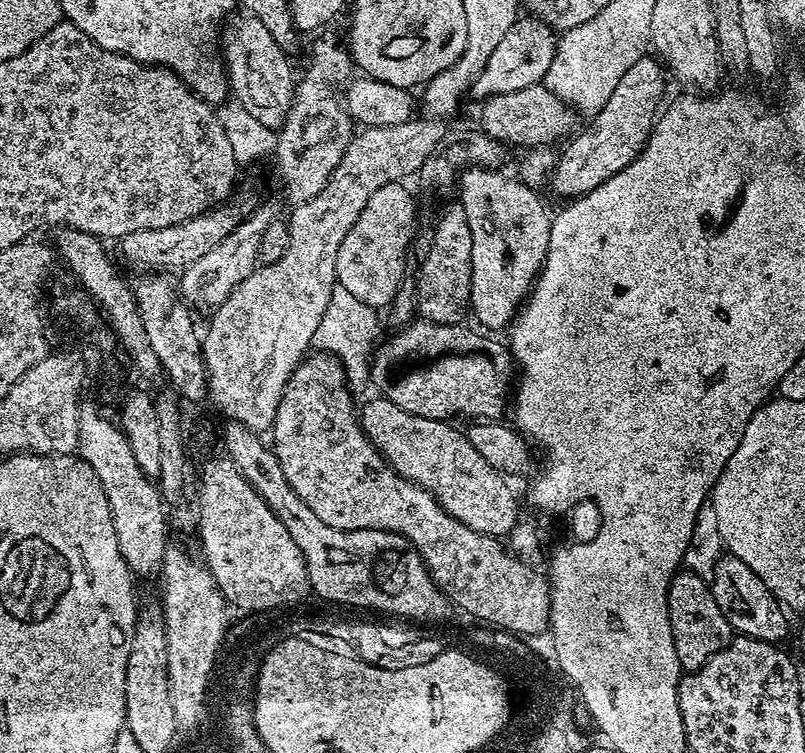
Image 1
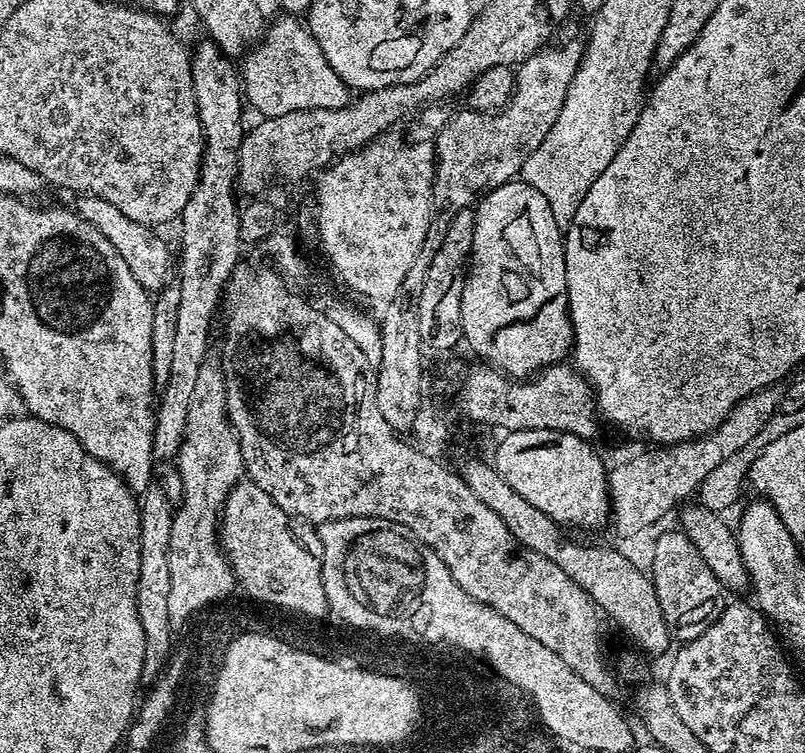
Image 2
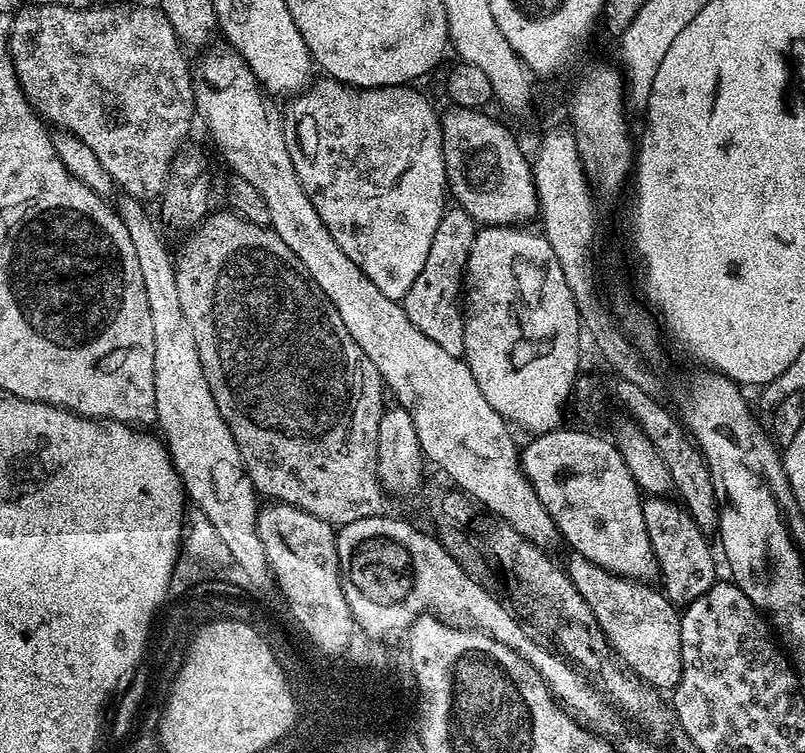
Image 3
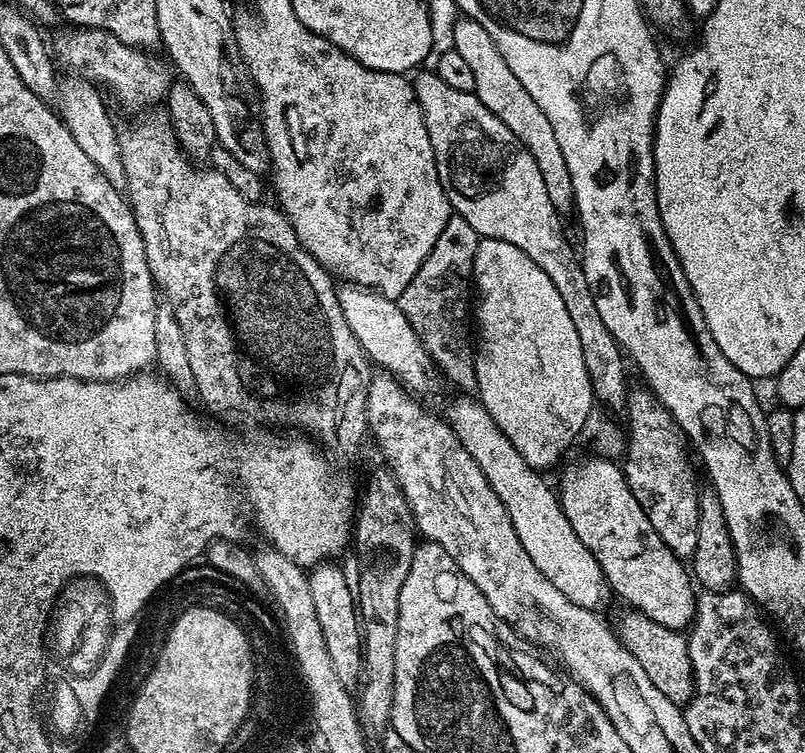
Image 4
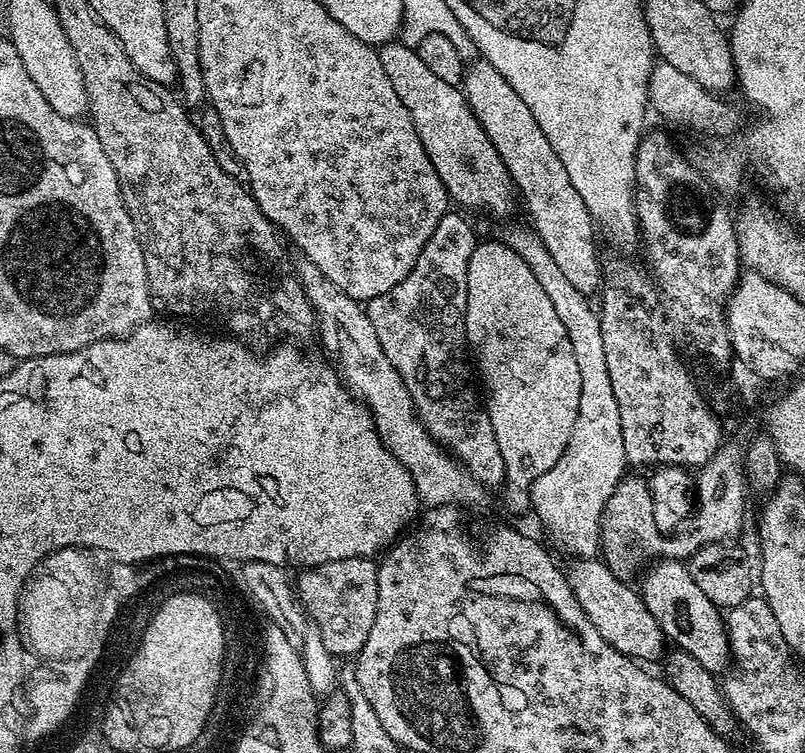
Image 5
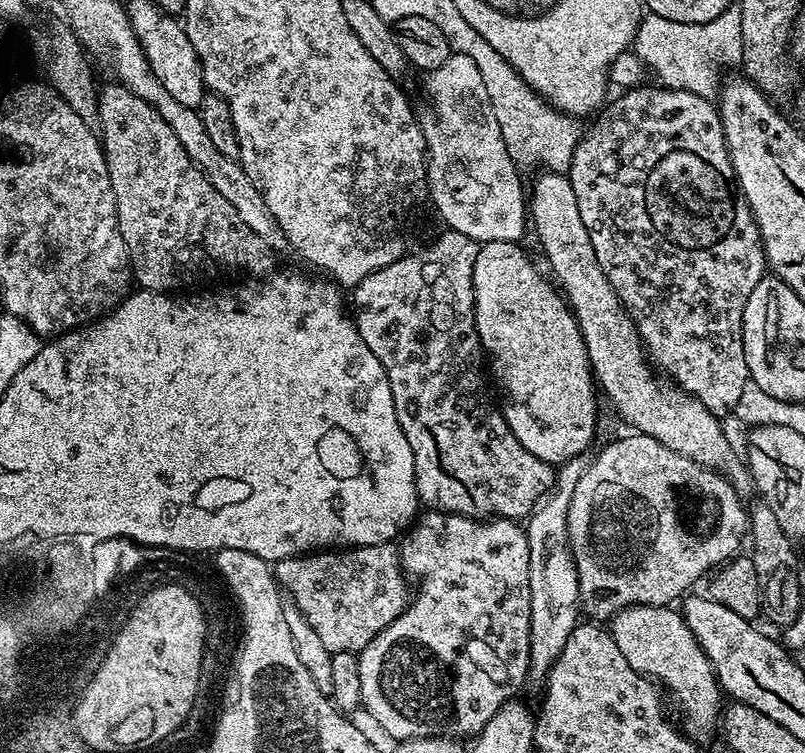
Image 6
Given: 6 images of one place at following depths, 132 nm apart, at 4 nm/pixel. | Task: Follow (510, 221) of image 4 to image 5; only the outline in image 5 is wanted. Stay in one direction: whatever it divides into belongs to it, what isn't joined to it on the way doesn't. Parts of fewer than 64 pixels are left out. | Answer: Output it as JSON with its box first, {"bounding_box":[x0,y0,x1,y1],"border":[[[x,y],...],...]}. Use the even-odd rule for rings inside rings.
{"bounding_box":[379,42,518,216],"border":[[[403,42],[379,45],[382,70],[386,70],[386,78],[390,78],[390,86],[394,86],[394,94],[402,106],[410,114],[414,122],[414,130],[418,130],[418,138],[422,138],[422,146],[434,166],[438,170],[438,178],[442,178],[444,189],[448,191],[449,201],[461,209],[473,208],[476,212],[489,212],[492,216],[504,216],[515,204],[518,204],[518,189],[512,183],[512,176],[506,168],[506,162],[498,154],[494,142],[486,134],[486,130],[478,122],[478,118],[470,110],[468,99],[457,85],[442,82],[438,74],[433,74],[426,67],[426,62],[416,53],[415,47]]]}

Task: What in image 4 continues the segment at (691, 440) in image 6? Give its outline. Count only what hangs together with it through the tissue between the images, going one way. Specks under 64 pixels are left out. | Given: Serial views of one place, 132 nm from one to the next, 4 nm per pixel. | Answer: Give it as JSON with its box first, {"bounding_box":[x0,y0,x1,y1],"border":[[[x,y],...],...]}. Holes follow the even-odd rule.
{"bounding_box":[452,18,573,213],"border":[[[460,18],[454,26],[452,47],[455,52],[462,54],[462,58],[466,58],[470,71],[474,74],[475,94],[482,106],[486,106],[490,114],[502,118],[502,122],[510,126],[514,138],[518,138],[518,142],[522,142],[522,146],[530,150],[534,162],[538,164],[539,173],[542,178],[546,178],[546,194],[550,194],[550,202],[554,202],[557,212],[567,213],[567,208],[569,211],[573,207],[572,179],[570,170],[566,170],[566,158],[562,158],[562,149],[558,147],[558,138],[554,138],[554,130],[550,127],[546,114],[542,114],[538,102],[534,102],[534,98],[526,94],[526,86],[522,86],[522,82],[514,78],[510,66],[506,66],[506,58],[498,54],[494,38],[490,38],[490,34],[486,34],[486,30],[478,26],[478,22]]]}

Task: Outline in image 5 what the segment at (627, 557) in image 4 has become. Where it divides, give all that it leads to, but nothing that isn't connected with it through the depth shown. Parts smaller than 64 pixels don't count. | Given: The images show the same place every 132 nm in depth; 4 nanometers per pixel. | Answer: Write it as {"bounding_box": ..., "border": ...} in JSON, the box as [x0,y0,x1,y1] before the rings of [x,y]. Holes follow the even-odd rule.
{"bounding_box":[638,559,732,674],"border":[[[661,559],[653,563],[643,576],[644,581],[638,584],[640,597],[646,602],[650,614],[654,614],[665,637],[671,643],[673,640],[676,643],[673,645],[679,651],[698,658],[706,670],[713,674],[723,673],[729,667],[732,655],[725,617],[721,609],[716,608],[714,602],[706,598],[706,594],[702,594],[702,589],[696,585],[694,578],[690,578],[687,567],[679,560]]]}

